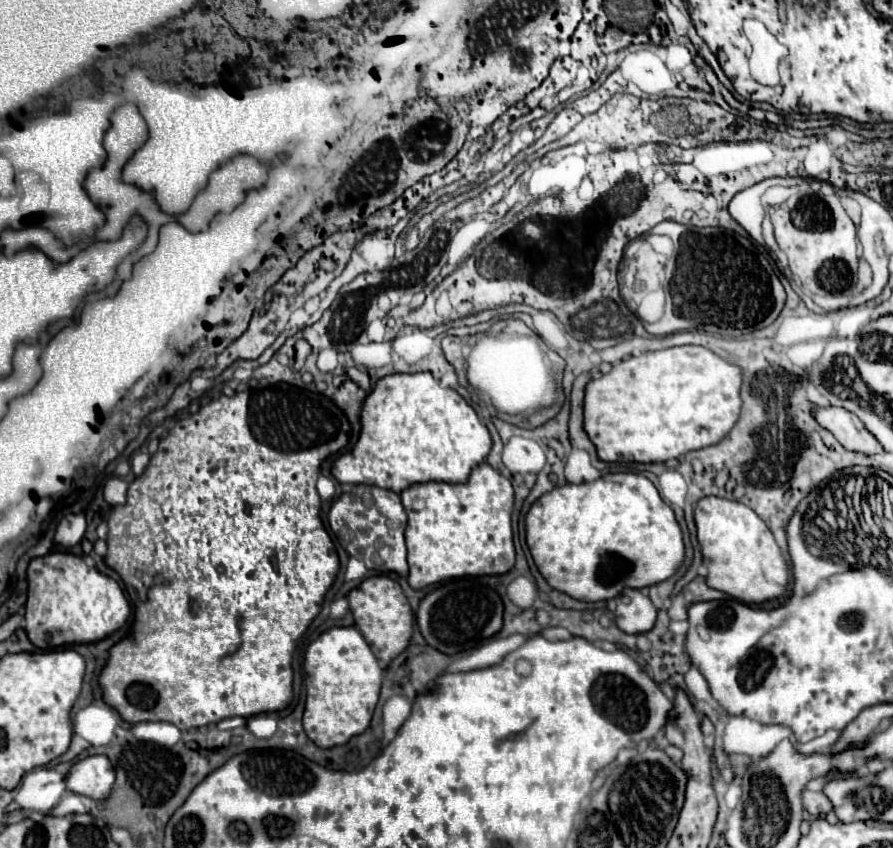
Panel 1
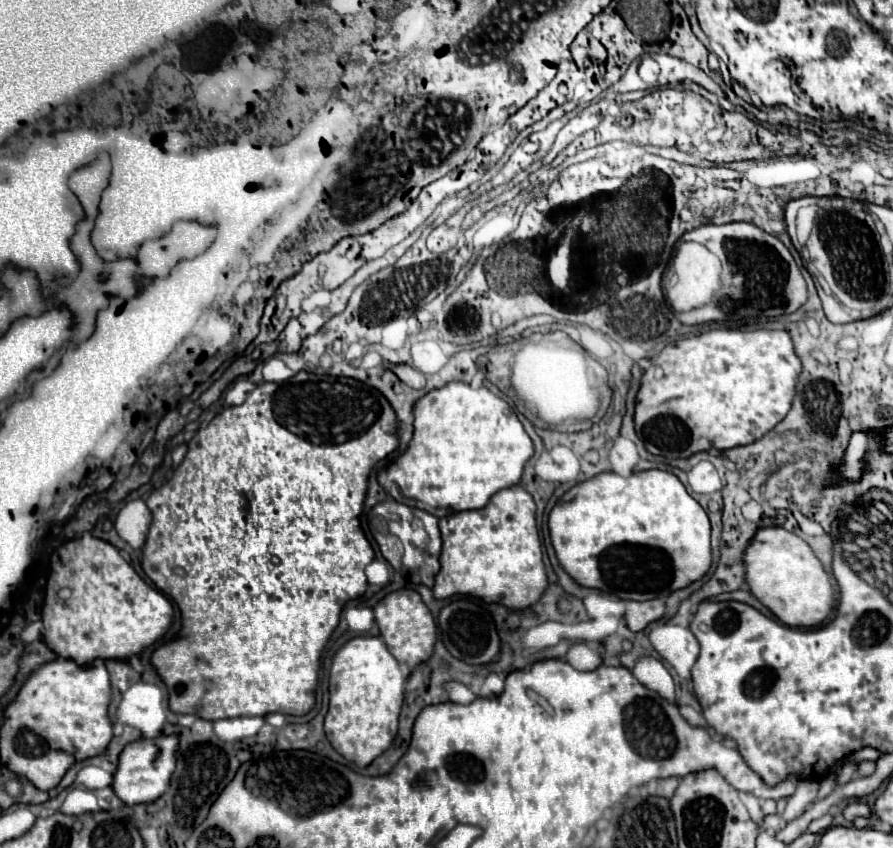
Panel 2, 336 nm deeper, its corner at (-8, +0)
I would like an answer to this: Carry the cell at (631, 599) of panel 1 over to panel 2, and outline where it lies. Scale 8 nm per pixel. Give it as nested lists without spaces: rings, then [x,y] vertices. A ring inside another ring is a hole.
[[[655,598],[655,600],[647,600],[647,602],[635,602],[629,600],[627,602],[627,612],[625,612],[625,620],[629,630],[639,632],[645,626],[649,626],[651,622],[657,622],[665,612],[665,604]]]

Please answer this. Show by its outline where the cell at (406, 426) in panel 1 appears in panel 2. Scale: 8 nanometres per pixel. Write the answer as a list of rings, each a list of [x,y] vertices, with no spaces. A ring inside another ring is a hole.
[[[449,382],[415,400],[413,438],[407,450],[387,468],[377,470],[377,482],[397,502],[425,510],[437,518],[461,510],[483,508],[489,498],[513,484],[519,484],[525,462],[533,456],[533,444],[515,410],[487,388],[471,388],[465,382]]]

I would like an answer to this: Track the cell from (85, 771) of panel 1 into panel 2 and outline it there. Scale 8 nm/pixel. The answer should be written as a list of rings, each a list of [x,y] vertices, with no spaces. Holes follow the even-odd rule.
[[[157,736],[151,740],[141,738],[127,744],[119,754],[117,770],[113,772],[111,788],[117,794],[117,798],[121,798],[127,806],[157,800],[167,790],[171,772],[175,768],[175,750],[177,750],[177,736]]]

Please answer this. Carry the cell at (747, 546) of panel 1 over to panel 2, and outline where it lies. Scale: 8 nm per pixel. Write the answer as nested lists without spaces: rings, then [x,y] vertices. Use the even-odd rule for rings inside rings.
[[[761,526],[743,552],[745,580],[751,594],[787,626],[817,626],[833,608],[833,588],[827,572],[809,544],[783,526]]]

